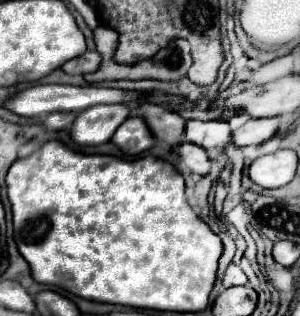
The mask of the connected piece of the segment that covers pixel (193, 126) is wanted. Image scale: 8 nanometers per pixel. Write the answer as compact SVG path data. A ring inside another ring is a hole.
M185 121L183 139L195 143L203 149L215 147L219 143L227 143L231 139L231 125L223 121Z

